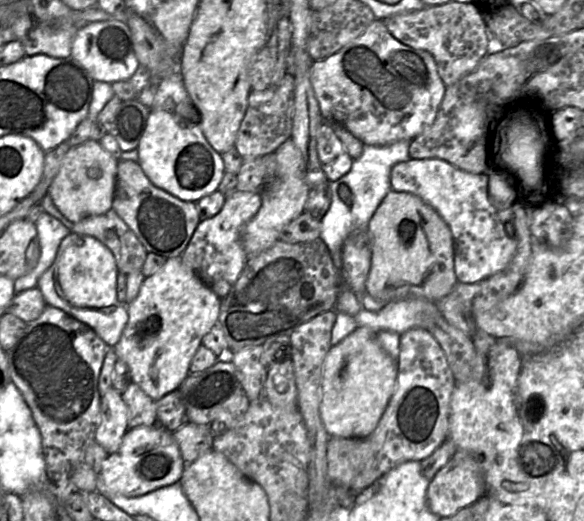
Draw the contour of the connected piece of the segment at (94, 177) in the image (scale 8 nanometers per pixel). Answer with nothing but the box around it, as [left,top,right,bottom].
[48,139,119,223]

